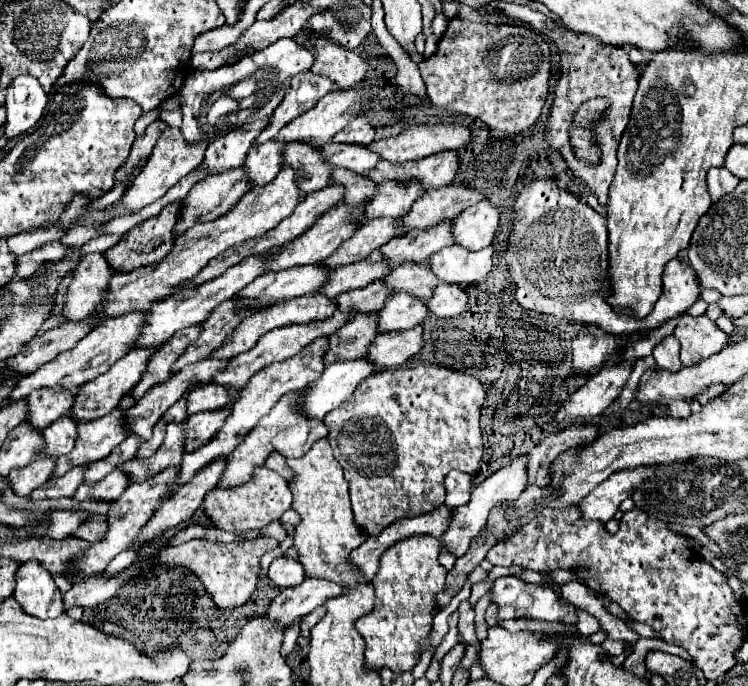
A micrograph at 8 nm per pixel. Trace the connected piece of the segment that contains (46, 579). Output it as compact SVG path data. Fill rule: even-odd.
M23 562L17 570L13 598L35 618L57 618L63 614L61 592L51 574L39 562Z

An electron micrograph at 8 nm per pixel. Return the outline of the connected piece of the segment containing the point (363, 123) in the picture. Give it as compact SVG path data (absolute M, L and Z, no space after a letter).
M357 116L353 122L349 122L349 126L345 126L343 130L339 130L333 136L333 142L339 142L339 144L367 146L373 140L375 140L375 128L369 124L369 120L365 116Z

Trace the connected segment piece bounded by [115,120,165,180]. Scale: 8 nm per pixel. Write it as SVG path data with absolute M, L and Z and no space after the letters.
M155 120L155 122L147 128L145 136L141 136L141 138L135 140L133 150L131 150L131 154L129 154L129 160L117 170L115 180L125 180L125 178L129 176L129 172L137 166L137 162L139 162L141 158L147 158L147 156L151 154L153 144L157 142L157 138L159 138L159 134L161 134L163 128L165 128L165 122L163 122L163 120Z

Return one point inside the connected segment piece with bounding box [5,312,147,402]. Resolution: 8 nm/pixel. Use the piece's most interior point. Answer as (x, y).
(94, 355)

